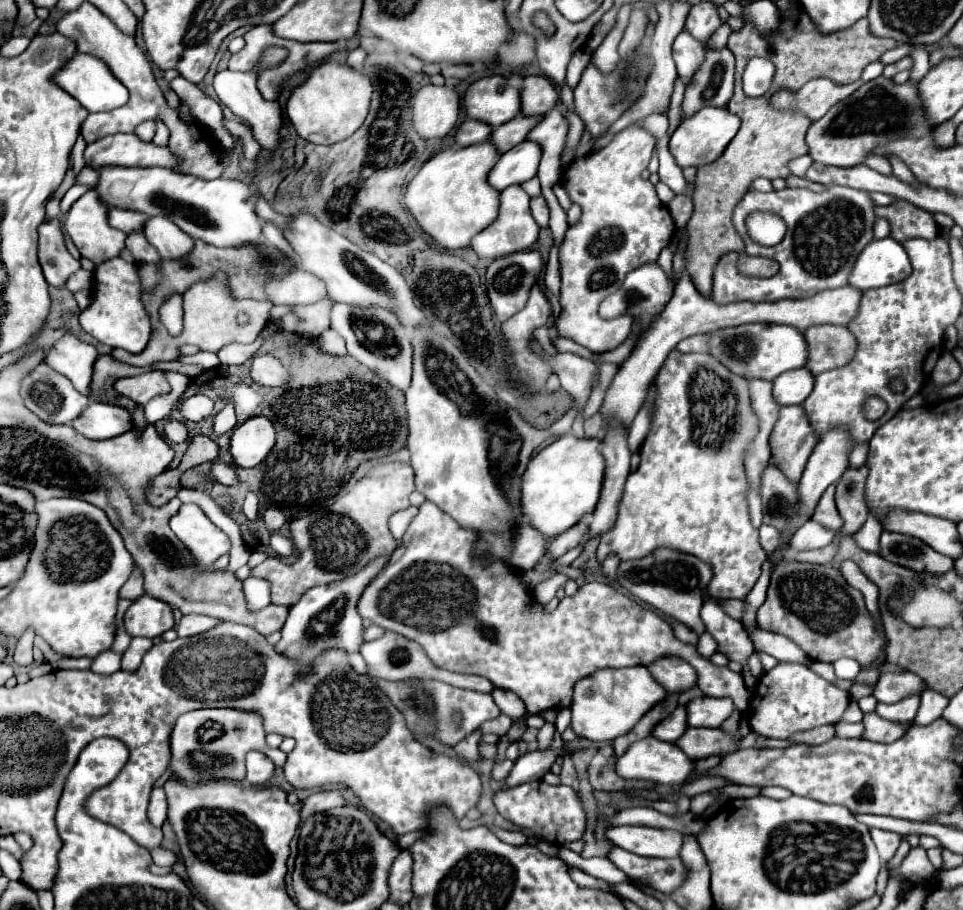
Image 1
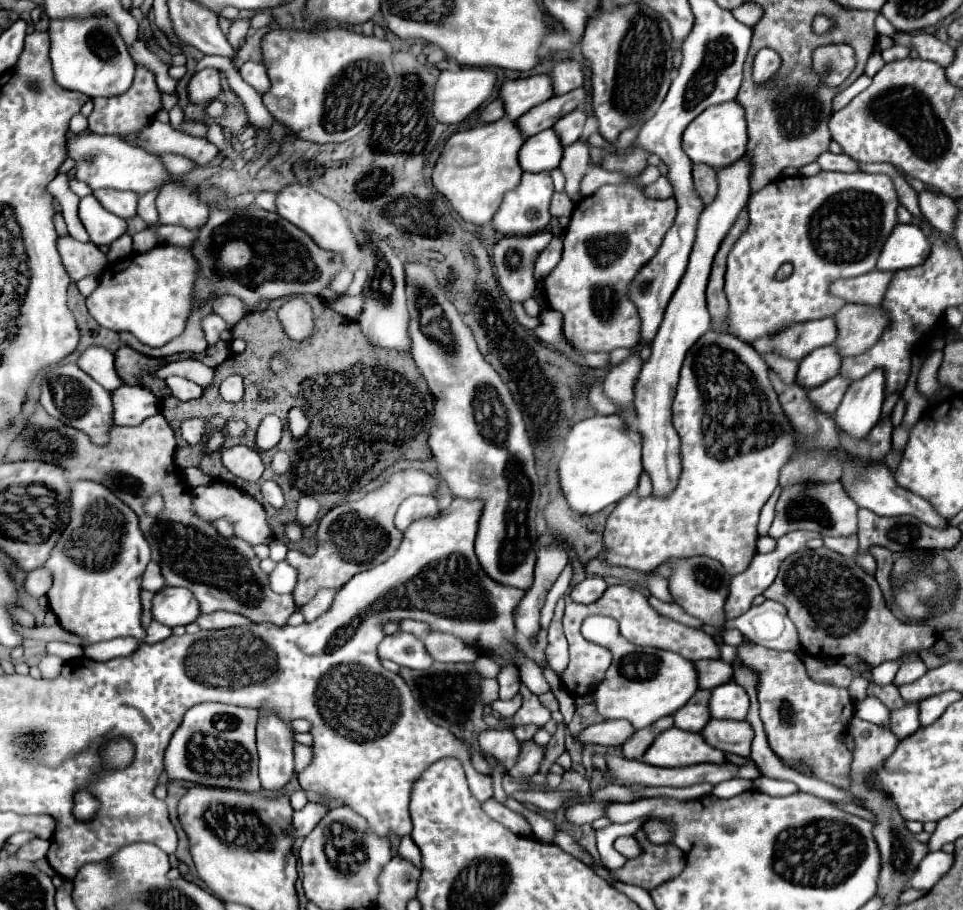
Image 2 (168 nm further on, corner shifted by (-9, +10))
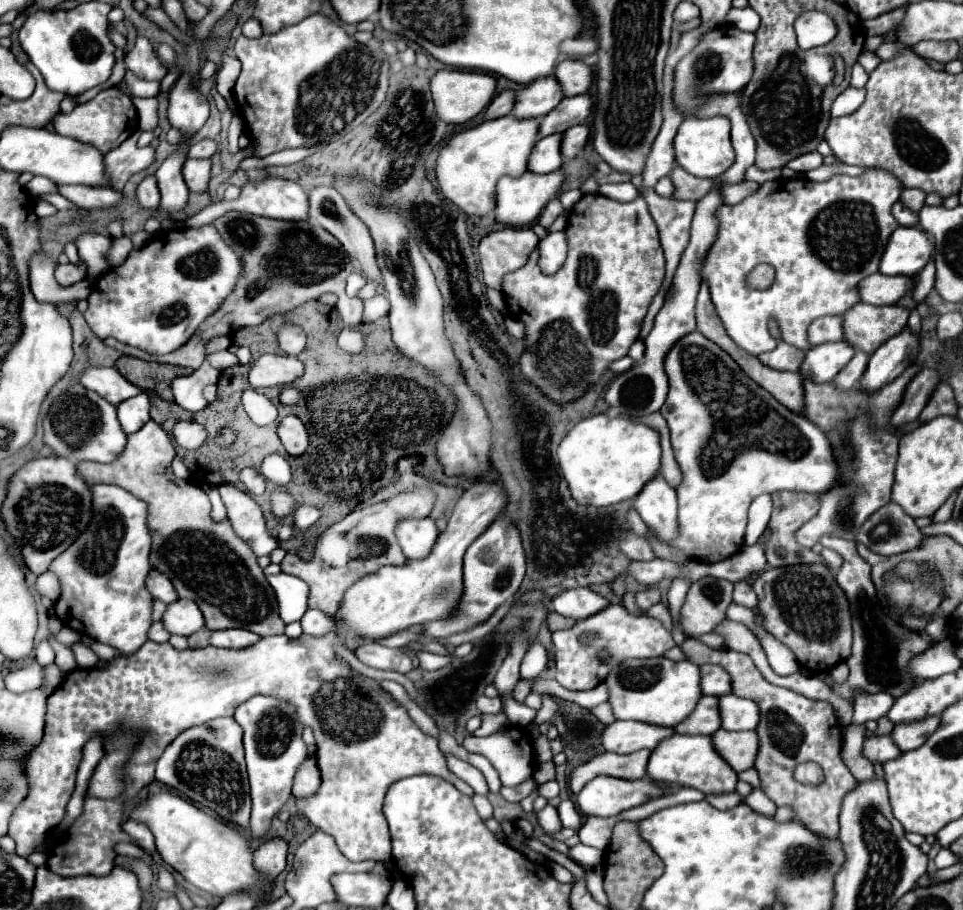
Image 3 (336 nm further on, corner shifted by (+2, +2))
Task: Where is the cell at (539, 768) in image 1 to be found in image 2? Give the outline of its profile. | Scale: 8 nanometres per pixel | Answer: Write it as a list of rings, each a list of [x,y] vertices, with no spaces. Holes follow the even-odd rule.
[[[615,719],[615,721],[603,721],[597,725],[591,725],[583,729],[579,741],[583,743],[601,743],[601,745],[623,745],[623,741],[631,739],[635,733],[635,727],[629,721]]]

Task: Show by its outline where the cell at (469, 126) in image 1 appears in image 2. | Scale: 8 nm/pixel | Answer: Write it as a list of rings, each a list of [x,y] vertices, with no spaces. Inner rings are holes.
[[[497,97],[497,99],[493,99],[483,111],[481,111],[481,121],[483,123],[491,123],[491,121],[497,121],[497,119],[501,119],[501,117],[505,117],[505,107],[503,107],[503,101]]]

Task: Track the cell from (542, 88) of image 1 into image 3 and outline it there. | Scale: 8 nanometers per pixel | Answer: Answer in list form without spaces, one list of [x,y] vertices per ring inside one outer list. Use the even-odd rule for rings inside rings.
[[[566,59],[566,61],[558,63],[558,67],[554,71],[554,79],[560,83],[564,97],[582,95],[588,91],[590,83],[592,83],[592,69],[580,61]]]

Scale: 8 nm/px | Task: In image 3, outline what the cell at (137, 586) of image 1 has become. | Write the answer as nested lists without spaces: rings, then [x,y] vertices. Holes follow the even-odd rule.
[[[154,569],[146,577],[146,587],[148,587],[148,591],[154,599],[160,599],[164,603],[172,603],[172,601],[178,599],[172,583],[162,573],[156,573]]]

